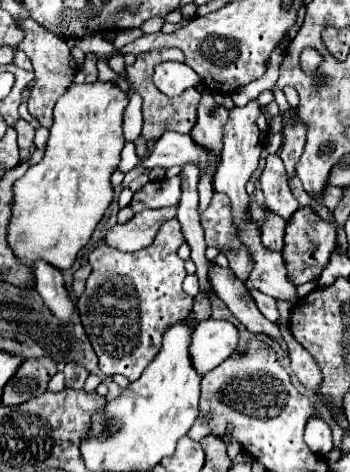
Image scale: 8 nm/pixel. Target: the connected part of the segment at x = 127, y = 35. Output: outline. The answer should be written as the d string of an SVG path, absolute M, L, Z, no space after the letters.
M120 30L116 34L116 38L114 38L114 46L120 50L122 46L126 46L128 42L132 42L132 40L140 38L140 36L142 36L142 30Z

